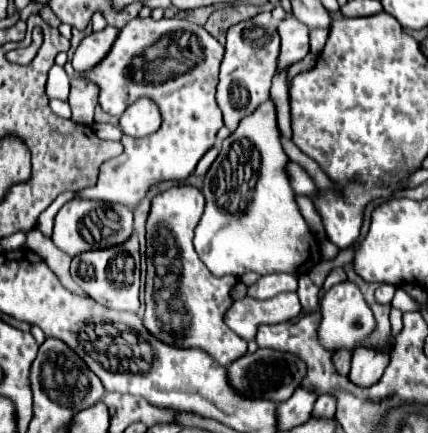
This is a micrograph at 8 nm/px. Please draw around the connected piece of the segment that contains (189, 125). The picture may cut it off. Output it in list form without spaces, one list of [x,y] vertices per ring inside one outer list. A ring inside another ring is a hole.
[[[132,19],[118,35],[116,43],[112,45],[108,57],[98,63],[92,71],[86,73],[88,79],[92,79],[100,87],[100,107],[110,113],[110,115],[122,115],[128,105],[134,103],[140,95],[152,97],[162,113],[162,127],[156,131],[156,135],[146,135],[142,139],[132,139],[124,137],[124,153],[118,155],[116,159],[106,161],[100,167],[100,177],[98,183],[92,189],[82,189],[78,191],[80,197],[84,199],[98,199],[98,201],[110,201],[110,203],[122,203],[128,207],[134,207],[150,189],[150,185],[164,181],[164,179],[176,179],[182,181],[186,179],[200,157],[214,145],[218,129],[224,125],[222,123],[222,111],[216,103],[216,85],[218,85],[218,69],[224,57],[224,47],[200,25],[190,23],[186,19]]]

